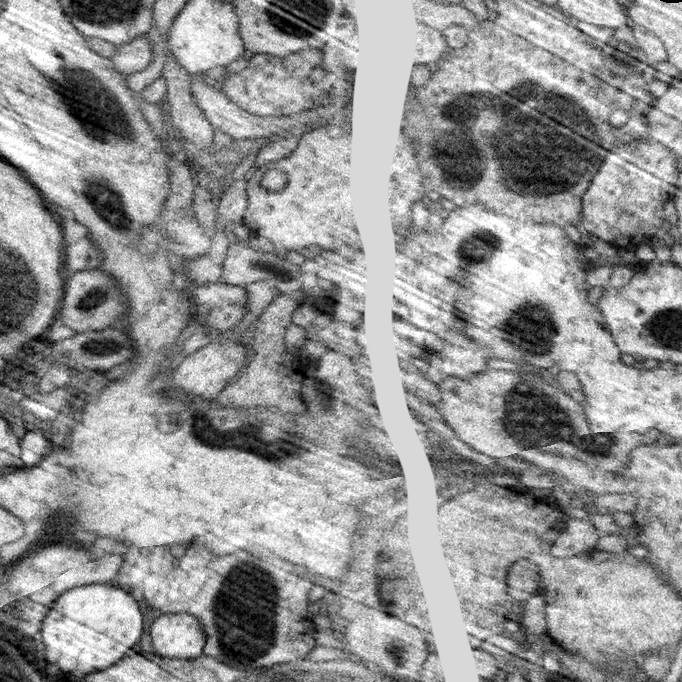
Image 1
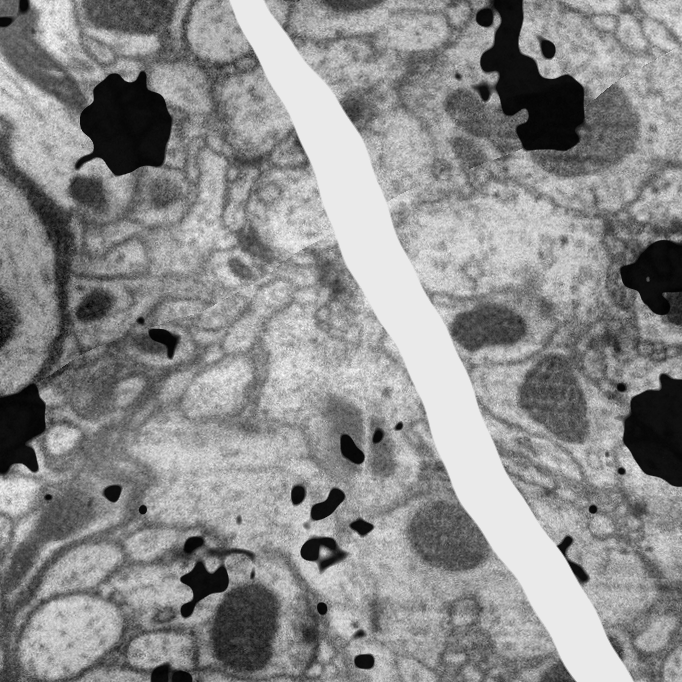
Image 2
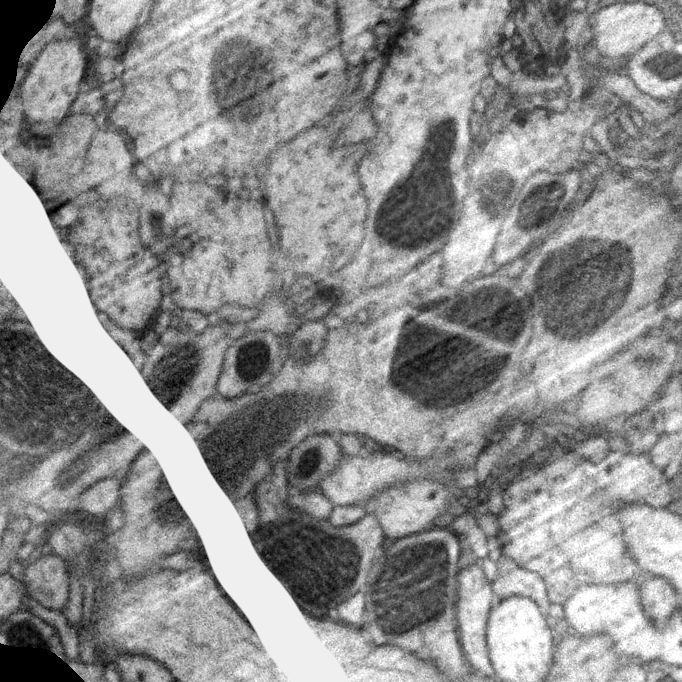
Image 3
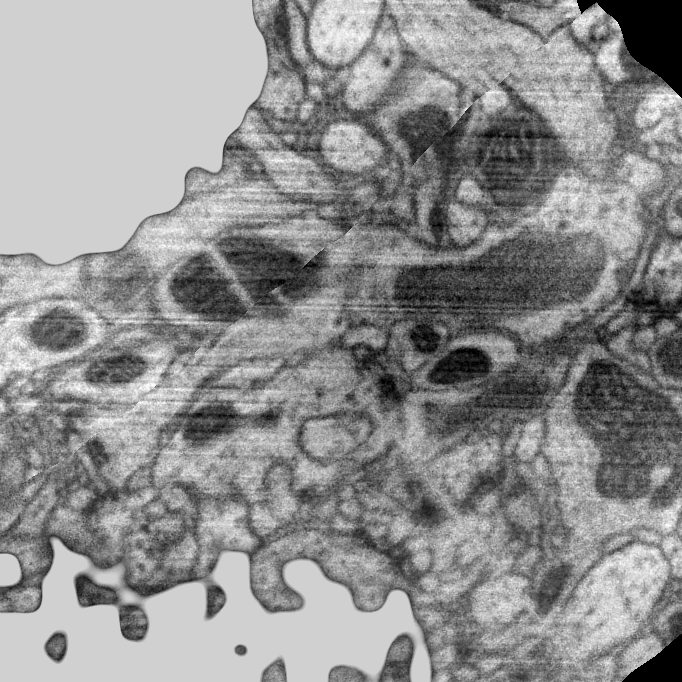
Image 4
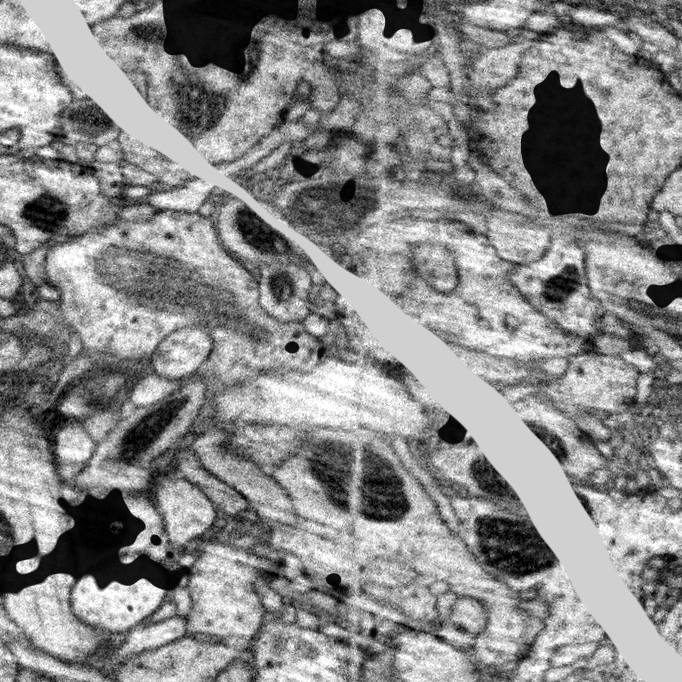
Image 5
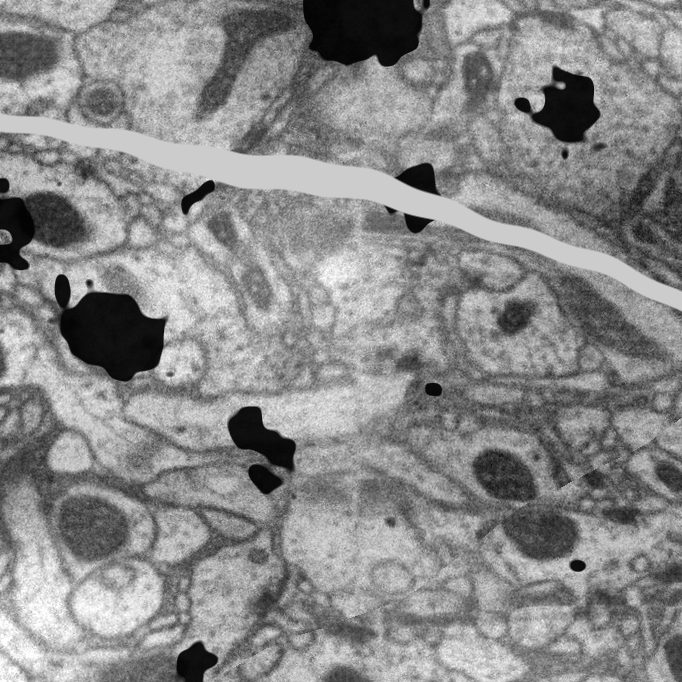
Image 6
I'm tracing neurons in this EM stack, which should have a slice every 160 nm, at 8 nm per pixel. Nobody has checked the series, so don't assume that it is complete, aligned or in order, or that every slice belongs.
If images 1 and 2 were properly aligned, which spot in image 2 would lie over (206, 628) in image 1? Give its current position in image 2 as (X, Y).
(204, 636)

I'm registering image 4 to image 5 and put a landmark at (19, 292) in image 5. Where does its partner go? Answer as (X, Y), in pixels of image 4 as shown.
(632, 180)

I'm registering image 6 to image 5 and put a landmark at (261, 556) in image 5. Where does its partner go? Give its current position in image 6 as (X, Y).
(256, 566)

